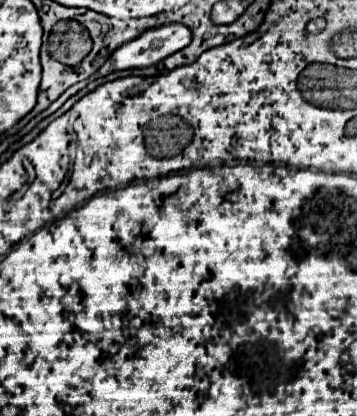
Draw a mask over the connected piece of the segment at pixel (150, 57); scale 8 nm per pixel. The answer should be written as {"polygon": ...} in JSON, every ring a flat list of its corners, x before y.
{"polygon":[[166,24,152,28,138,36,136,40,120,46,106,64,96,72,96,76,106,76,110,72,130,70,130,68,146,68,162,62,172,52,178,52,186,44,190,44,192,32,184,24]]}

